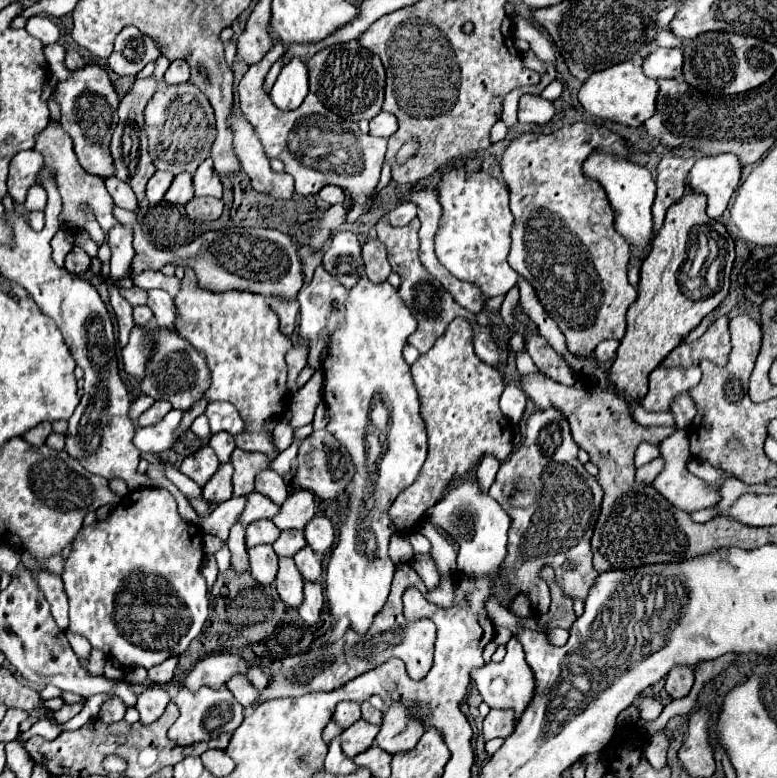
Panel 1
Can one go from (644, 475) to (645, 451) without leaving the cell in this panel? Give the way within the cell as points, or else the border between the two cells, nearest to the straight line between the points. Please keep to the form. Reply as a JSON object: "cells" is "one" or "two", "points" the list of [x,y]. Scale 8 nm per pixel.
{"cells":"two","points":[[635,469],[642,467],[647,463],[653,462],[660,456]]}

